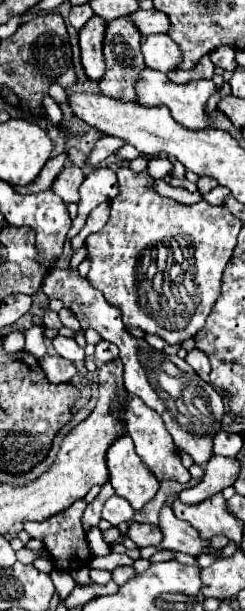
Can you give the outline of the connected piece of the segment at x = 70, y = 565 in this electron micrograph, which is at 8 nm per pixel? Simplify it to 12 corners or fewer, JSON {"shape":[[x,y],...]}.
{"shape":[[84,500],[46,522],[24,524],[64,572],[92,556],[80,522]]}

